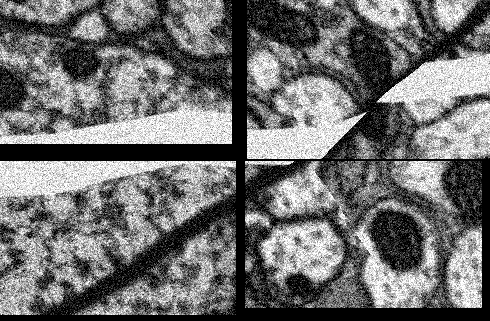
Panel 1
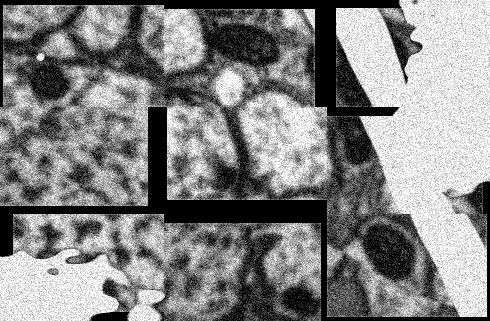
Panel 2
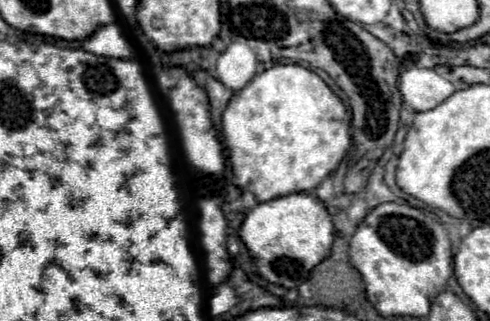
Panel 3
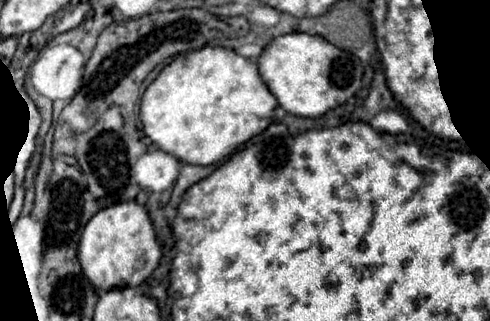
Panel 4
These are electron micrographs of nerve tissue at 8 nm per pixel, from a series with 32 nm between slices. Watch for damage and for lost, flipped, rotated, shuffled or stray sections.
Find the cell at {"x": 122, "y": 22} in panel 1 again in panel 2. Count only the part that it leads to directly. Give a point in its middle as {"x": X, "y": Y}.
{"x": 106, "y": 16}

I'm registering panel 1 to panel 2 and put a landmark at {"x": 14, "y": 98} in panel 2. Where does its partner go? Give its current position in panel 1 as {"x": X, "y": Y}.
{"x": 47, "y": 76}

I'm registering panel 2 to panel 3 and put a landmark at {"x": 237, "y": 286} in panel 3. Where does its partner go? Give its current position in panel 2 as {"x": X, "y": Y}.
{"x": 247, "y": 317}

